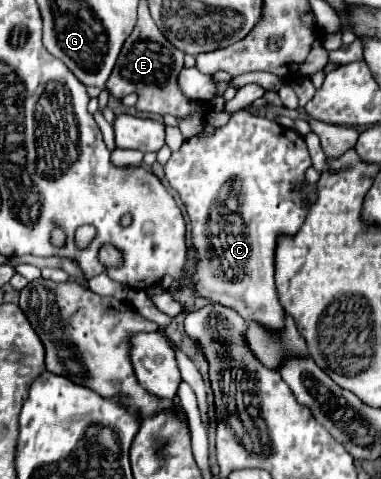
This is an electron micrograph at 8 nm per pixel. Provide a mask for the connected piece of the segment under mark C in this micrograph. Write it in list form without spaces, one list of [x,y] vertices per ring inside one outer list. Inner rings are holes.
[[[244,109],[242,111],[236,111],[232,115],[232,119],[224,127],[220,127],[214,133],[208,133],[208,135],[196,135],[192,139],[186,139],[182,143],[182,147],[176,153],[172,153],[172,157],[164,165],[164,173],[166,173],[166,179],[170,181],[170,185],[178,191],[180,199],[184,201],[186,213],[188,213],[188,217],[192,221],[194,247],[198,249],[198,273],[194,277],[194,283],[196,283],[196,289],[198,289],[200,297],[210,299],[214,303],[222,303],[226,307],[232,307],[242,317],[256,319],[256,321],[260,321],[268,329],[278,329],[278,327],[284,325],[284,309],[282,309],[282,305],[278,301],[276,287],[274,287],[274,249],[276,249],[276,237],[280,233],[294,235],[300,229],[300,225],[302,225],[302,219],[306,215],[306,207],[302,207],[302,199],[294,191],[294,187],[296,187],[296,183],[304,183],[304,173],[306,173],[306,169],[310,165],[312,165],[312,161],[310,161],[310,155],[308,155],[308,149],[306,149],[306,143],[304,143],[304,137],[302,135],[298,135],[294,129],[288,129],[288,127],[278,125],[276,121],[270,121],[270,119],[264,119],[264,117],[256,117],[256,115],[252,115],[252,113],[244,111]]]

